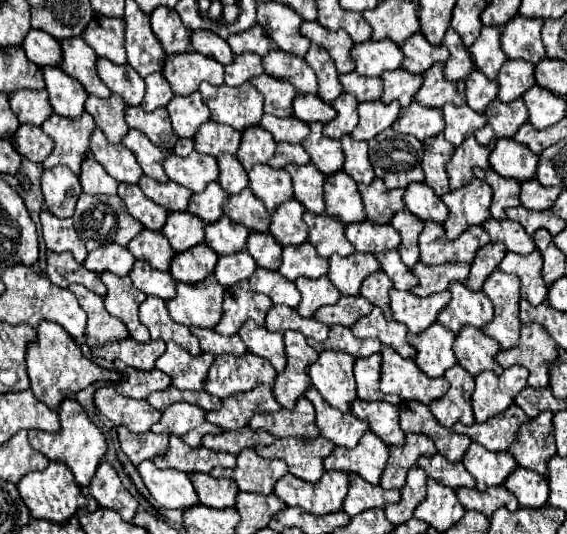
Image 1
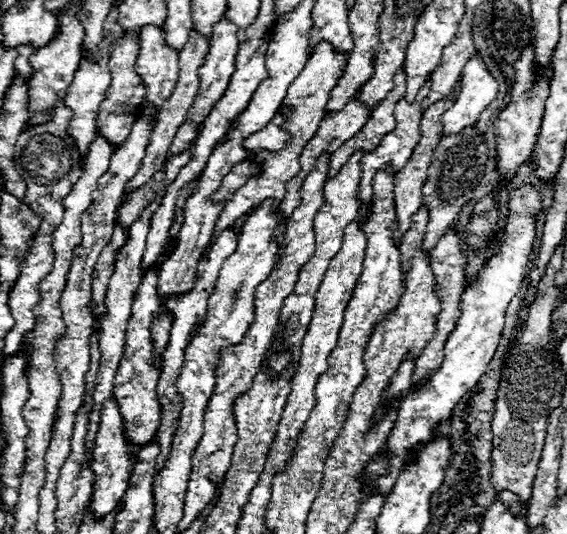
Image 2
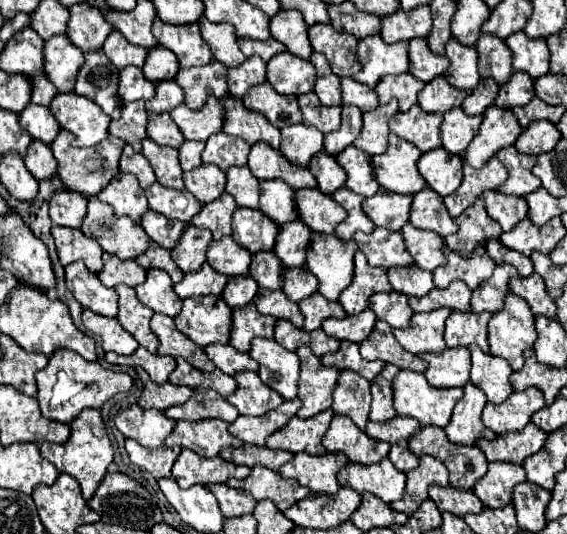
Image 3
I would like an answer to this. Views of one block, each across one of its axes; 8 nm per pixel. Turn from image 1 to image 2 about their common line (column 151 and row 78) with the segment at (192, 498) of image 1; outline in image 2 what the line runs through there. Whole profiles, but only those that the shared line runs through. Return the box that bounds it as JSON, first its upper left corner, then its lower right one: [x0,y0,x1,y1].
[442,54,498,136]

